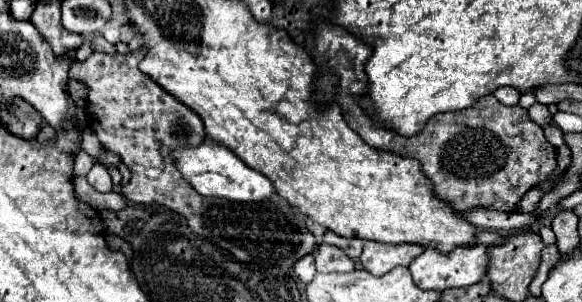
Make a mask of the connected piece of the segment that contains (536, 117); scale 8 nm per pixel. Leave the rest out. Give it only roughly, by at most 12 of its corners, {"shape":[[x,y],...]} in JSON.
{"shape":[[539,102],[529,108],[531,120],[543,126],[553,120],[547,106]]}

